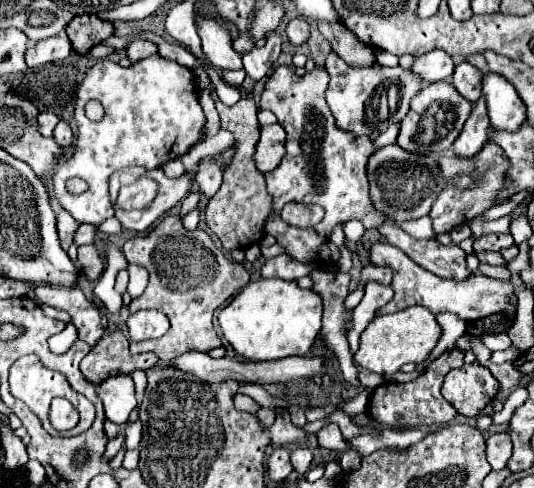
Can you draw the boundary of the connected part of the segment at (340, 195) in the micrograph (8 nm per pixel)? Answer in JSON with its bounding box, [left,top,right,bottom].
[261,67,389,263]

